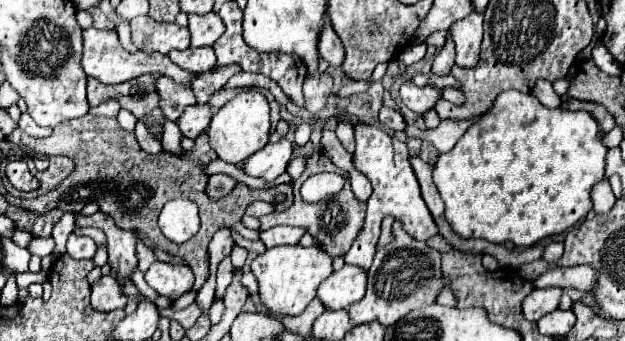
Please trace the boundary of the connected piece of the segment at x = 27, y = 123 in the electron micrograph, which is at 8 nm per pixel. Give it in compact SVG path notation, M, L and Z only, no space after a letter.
M23 112L23 114L21 114L19 128L23 128L29 136L35 136L35 138L47 138L49 134L53 134L53 130L51 130L51 128L41 128L41 126L37 126L37 124L33 122L33 118L31 118L27 112Z

